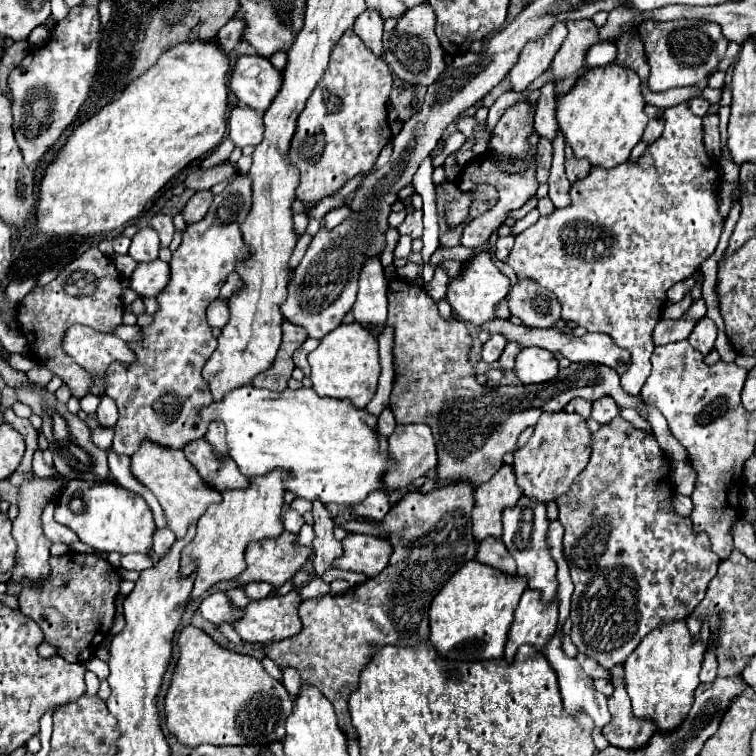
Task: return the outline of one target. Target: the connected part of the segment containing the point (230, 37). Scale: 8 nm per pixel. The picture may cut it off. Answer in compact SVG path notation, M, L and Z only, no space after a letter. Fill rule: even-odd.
M241 16L233 18L231 22L227 22L227 24L219 30L219 36L217 36L219 46L221 46L225 52L231 52L231 50L237 46L237 42L243 38L243 30L245 30L243 18L241 18Z

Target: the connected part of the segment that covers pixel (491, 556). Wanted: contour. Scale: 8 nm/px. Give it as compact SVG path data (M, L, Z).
M487 538L479 544L479 550L477 550L477 562L483 562L491 568L497 568L501 570L503 574L509 574L509 576L517 576L517 566L515 566L515 560L511 558L511 554L507 552L507 548L503 546L501 540L497 538Z

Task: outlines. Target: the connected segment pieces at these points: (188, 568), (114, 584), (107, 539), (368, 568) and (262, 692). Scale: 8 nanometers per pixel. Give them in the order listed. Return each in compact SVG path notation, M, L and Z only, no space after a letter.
M273 470L263 478L251 478L251 486L247 490L227 490L223 494L223 502L213 504L197 522L197 536L195 540L183 550L187 558L181 562L181 576L195 574L195 586L187 602L203 596L209 588L213 588L221 580L237 578L247 562L245 562L245 548L249 542L277 538L283 532L283 524L279 520L283 508L283 472Z
M67 552L59 558L51 558L51 576L43 582L41 590L23 586L19 594L19 610L39 624L45 642L57 648L61 658L83 664L109 634L121 580L119 568L113 568L105 558Z
M69 480L57 498L55 520L63 526L69 526L85 544L105 550L105 552L141 552L151 556L155 522L147 502L117 484L111 482L87 482L87 480Z
M349 534L343 540L345 554L335 562L337 568L377 576L389 562L391 544L385 538L369 534Z
M187 626L179 638L181 660L173 674L165 710L169 714L167 728L171 734L177 736L181 744L191 748L199 744L213 744L213 746L227 746L227 744L271 744L281 742L285 738L285 720L293 710L293 698L285 690L285 686L271 678L259 660L247 654L237 654L227 648L221 648L209 634L201 628Z

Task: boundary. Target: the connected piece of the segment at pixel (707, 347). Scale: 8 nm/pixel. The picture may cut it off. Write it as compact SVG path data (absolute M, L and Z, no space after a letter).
M703 318L697 322L695 330L691 332L691 336L687 340L695 350L699 350L703 356L707 356L715 346L715 338L717 338L715 322L711 318Z

